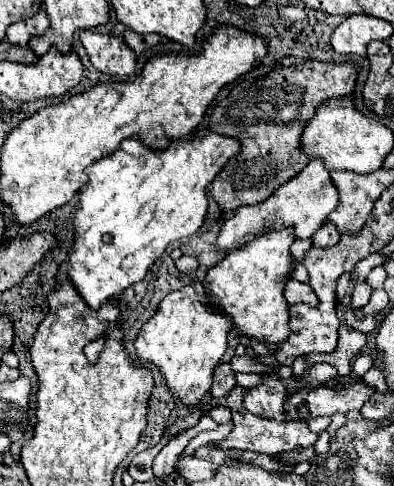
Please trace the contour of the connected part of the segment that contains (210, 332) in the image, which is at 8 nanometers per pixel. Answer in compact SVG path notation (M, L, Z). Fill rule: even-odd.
M195 282L191 286L181 288L179 292L171 292L155 312L155 316L143 324L141 332L135 338L135 354L141 360L151 362L159 368L159 372L165 378L165 384L169 392L183 404L183 406L197 406L203 396L209 392L213 384L213 368L219 364L221 356L227 350L227 334L231 330L231 324L225 322L223 314L217 314L209 304L201 282Z

